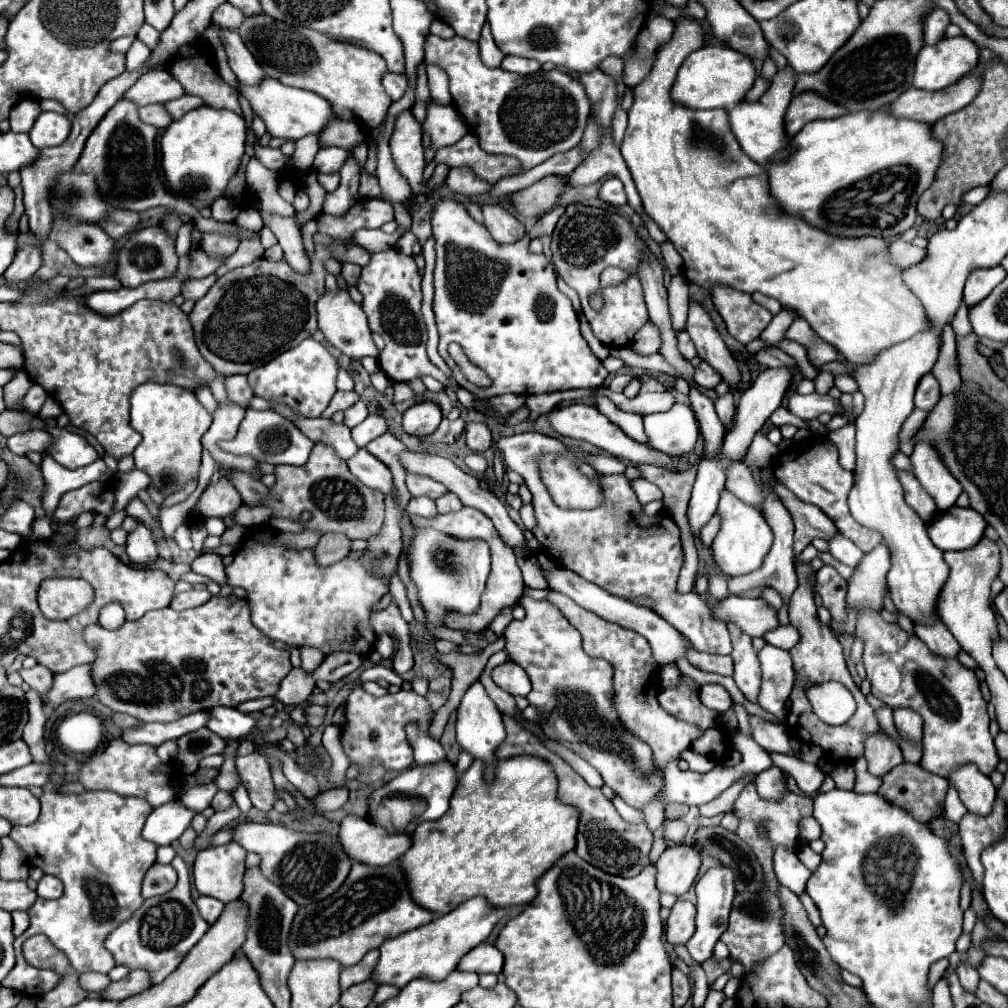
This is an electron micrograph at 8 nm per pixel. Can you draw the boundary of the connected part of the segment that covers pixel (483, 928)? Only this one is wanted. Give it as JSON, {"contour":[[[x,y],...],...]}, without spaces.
{"contour":[[[472,897],[462,905],[458,905],[454,911],[436,917],[432,923],[384,941],[380,945],[380,961],[374,969],[372,979],[376,983],[388,983],[398,989],[402,989],[412,979],[420,979],[420,977],[432,981],[446,979],[470,949],[486,941],[486,937],[498,925],[500,917],[502,917],[502,909],[494,909],[484,897]]]}

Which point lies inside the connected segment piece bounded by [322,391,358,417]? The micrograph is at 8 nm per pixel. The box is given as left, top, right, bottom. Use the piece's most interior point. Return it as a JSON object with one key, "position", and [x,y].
{"position":[341,401]}

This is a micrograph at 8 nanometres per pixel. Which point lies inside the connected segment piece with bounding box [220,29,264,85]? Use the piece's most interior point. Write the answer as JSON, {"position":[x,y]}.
{"position":[240,60]}

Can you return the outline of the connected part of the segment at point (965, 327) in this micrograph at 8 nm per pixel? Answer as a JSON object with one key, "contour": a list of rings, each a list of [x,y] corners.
{"contour":[[[962,301],[962,305],[958,307],[958,311],[956,311],[954,319],[952,319],[952,329],[954,329],[956,335],[968,335],[972,331],[970,321],[968,321],[968,307],[966,307],[964,301]]]}

